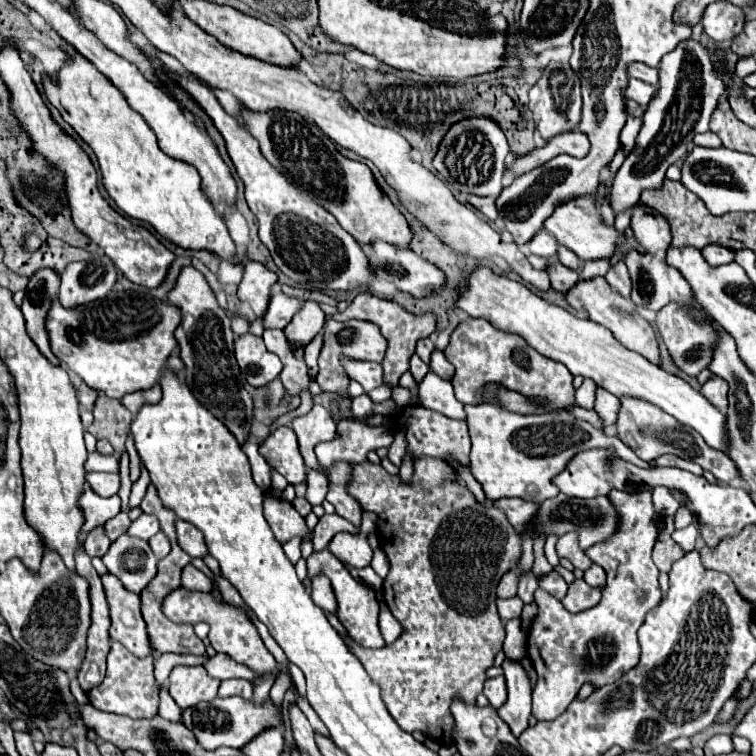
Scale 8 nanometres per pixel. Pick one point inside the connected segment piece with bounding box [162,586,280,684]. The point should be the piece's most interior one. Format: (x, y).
(231, 631)

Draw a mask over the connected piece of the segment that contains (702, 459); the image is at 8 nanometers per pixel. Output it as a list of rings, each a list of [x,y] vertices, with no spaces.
[[[622,398],[622,408],[618,414],[618,438],[630,448],[634,450],[634,454],[646,462],[652,462],[654,458],[662,456],[662,454],[674,454],[680,456],[684,460],[696,462],[700,464],[704,470],[712,472],[716,476],[716,480],[720,484],[728,484],[732,478],[738,478],[740,472],[736,470],[734,460],[730,460],[730,456],[726,452],[708,448],[702,440],[702,436],[698,436],[698,432],[680,426],[670,414],[662,412],[660,408],[644,402],[644,400],[636,400],[636,398]]]

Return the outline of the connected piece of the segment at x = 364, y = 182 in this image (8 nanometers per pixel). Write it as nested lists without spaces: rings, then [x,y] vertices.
[[[270,110],[264,114],[256,114],[256,112],[246,112],[244,116],[250,134],[260,142],[260,150],[264,154],[264,158],[278,170],[282,172],[282,176],[286,176],[286,180],[294,182],[296,188],[300,188],[302,192],[310,194],[310,198],[320,204],[322,208],[326,208],[340,224],[342,228],[346,228],[346,232],[350,232],[362,246],[370,246],[374,244],[374,240],[382,240],[388,244],[394,244],[398,248],[410,248],[412,242],[412,230],[404,218],[404,214],[390,202],[390,198],[378,188],[370,168],[362,162],[344,158],[338,148],[334,146],[334,142],[310,120],[302,118],[300,114],[294,112],[286,112],[286,110]]]

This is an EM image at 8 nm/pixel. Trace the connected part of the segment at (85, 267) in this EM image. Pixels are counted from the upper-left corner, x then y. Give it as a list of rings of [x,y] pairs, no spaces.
[[[104,256],[90,262],[72,262],[62,272],[58,300],[64,308],[76,308],[106,296],[118,276],[118,268]]]

